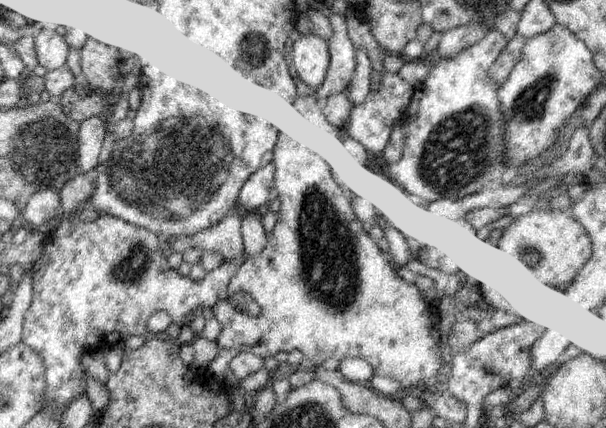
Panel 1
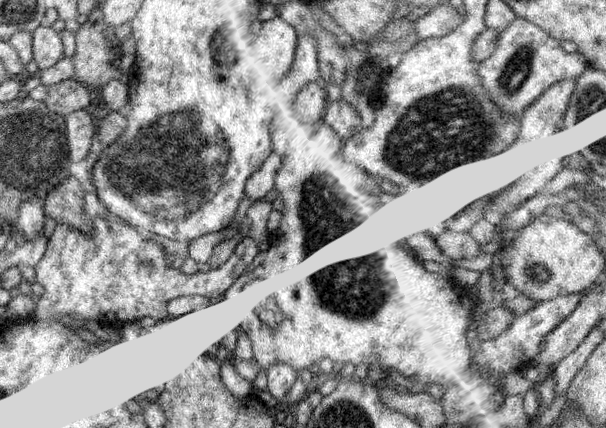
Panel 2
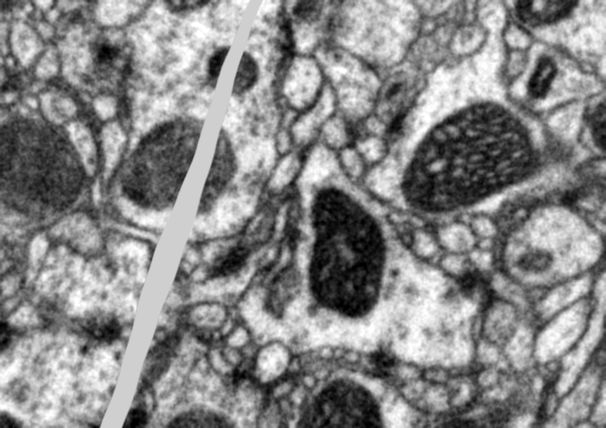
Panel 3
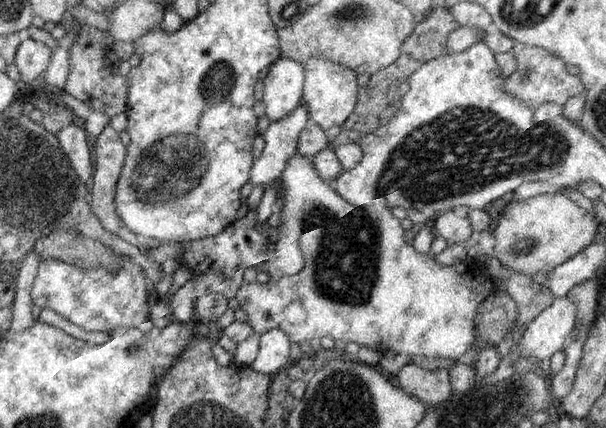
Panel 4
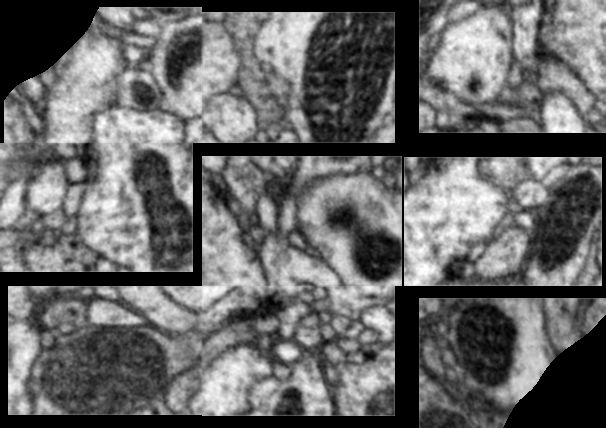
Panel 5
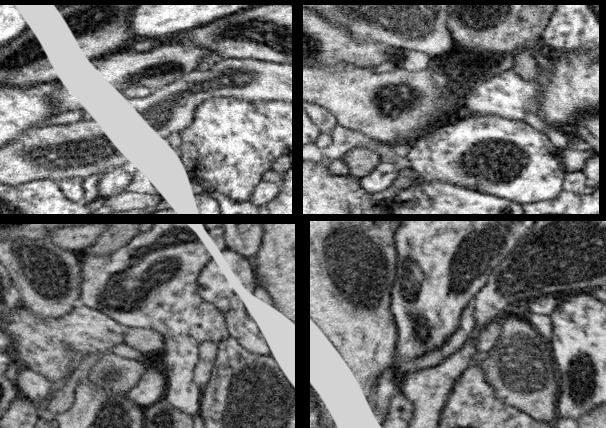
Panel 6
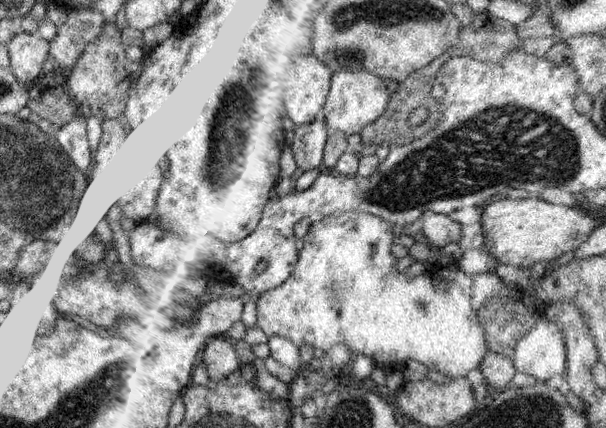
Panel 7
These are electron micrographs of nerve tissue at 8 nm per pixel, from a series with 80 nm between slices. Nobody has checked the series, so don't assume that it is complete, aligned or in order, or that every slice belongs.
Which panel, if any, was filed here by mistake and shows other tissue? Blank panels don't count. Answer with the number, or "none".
6

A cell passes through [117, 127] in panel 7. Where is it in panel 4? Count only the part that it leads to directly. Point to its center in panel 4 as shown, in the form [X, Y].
[111, 156]

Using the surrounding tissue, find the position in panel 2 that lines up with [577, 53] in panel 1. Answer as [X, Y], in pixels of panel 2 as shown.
[541, 42]

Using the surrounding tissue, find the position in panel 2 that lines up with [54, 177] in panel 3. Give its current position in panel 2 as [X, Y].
[43, 156]

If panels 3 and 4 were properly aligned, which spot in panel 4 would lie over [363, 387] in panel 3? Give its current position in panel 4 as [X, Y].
[361, 375]

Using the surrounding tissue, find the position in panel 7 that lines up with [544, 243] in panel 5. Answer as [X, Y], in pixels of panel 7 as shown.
[472, 427]

